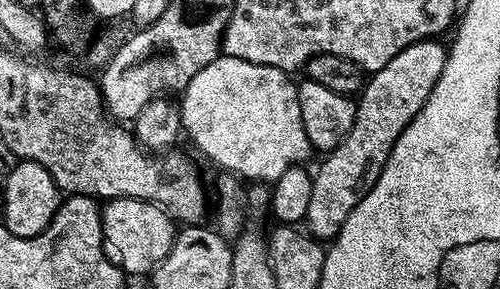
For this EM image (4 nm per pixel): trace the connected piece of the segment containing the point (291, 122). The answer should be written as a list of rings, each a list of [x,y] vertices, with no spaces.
[[[223,55],[215,57],[206,67],[202,67],[202,71],[198,71],[198,75],[194,75],[194,79],[190,79],[190,83],[184,88],[184,102],[181,100],[178,105],[183,132],[188,132],[193,143],[214,164],[221,165],[229,174],[237,178],[249,177],[252,183],[276,182],[287,169],[303,166],[304,160],[314,153],[300,118],[297,82],[288,77],[291,76],[278,67]]]

